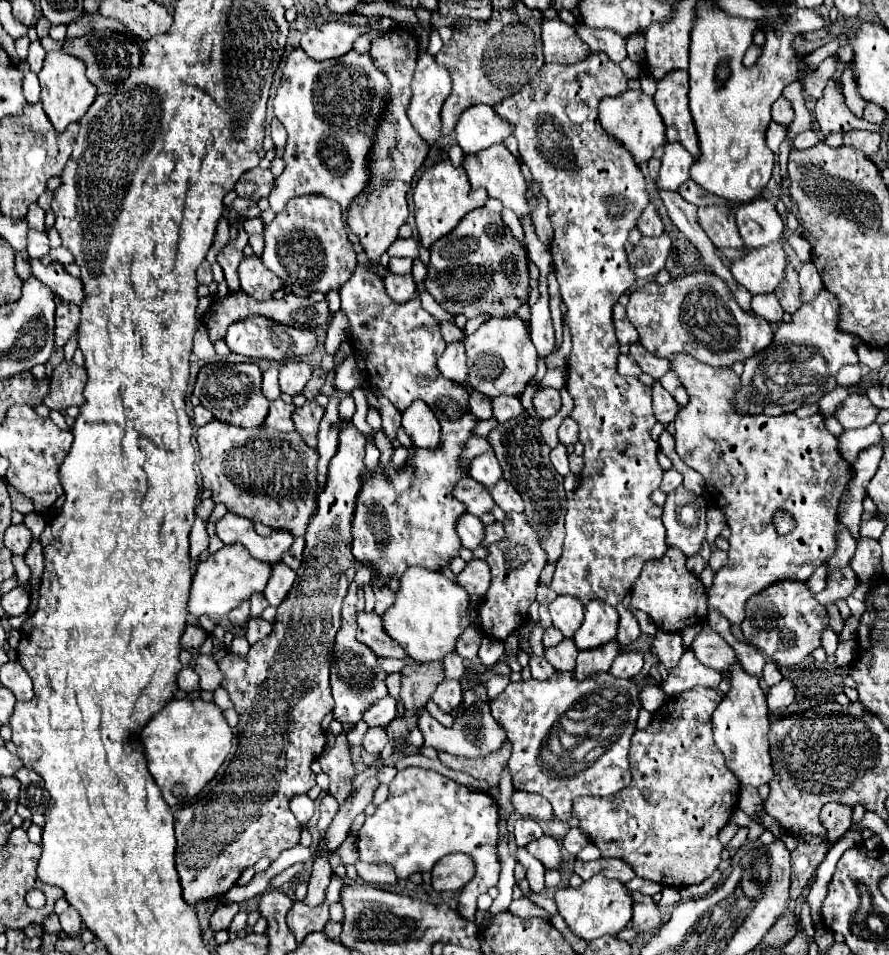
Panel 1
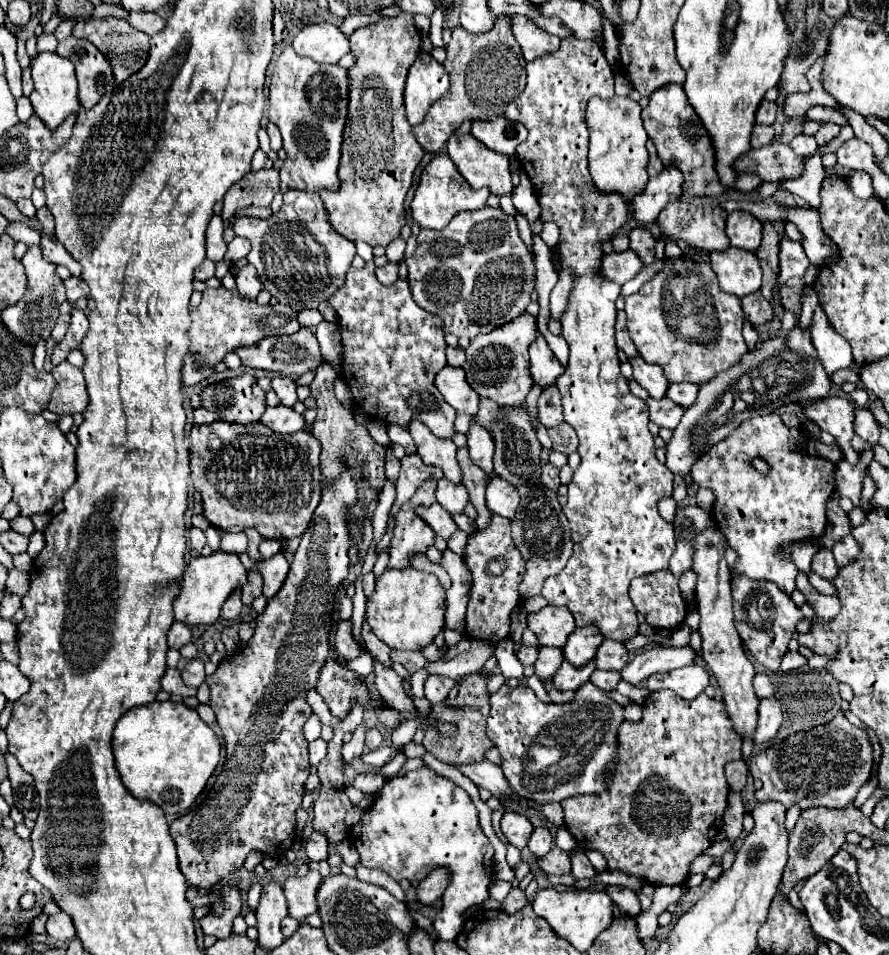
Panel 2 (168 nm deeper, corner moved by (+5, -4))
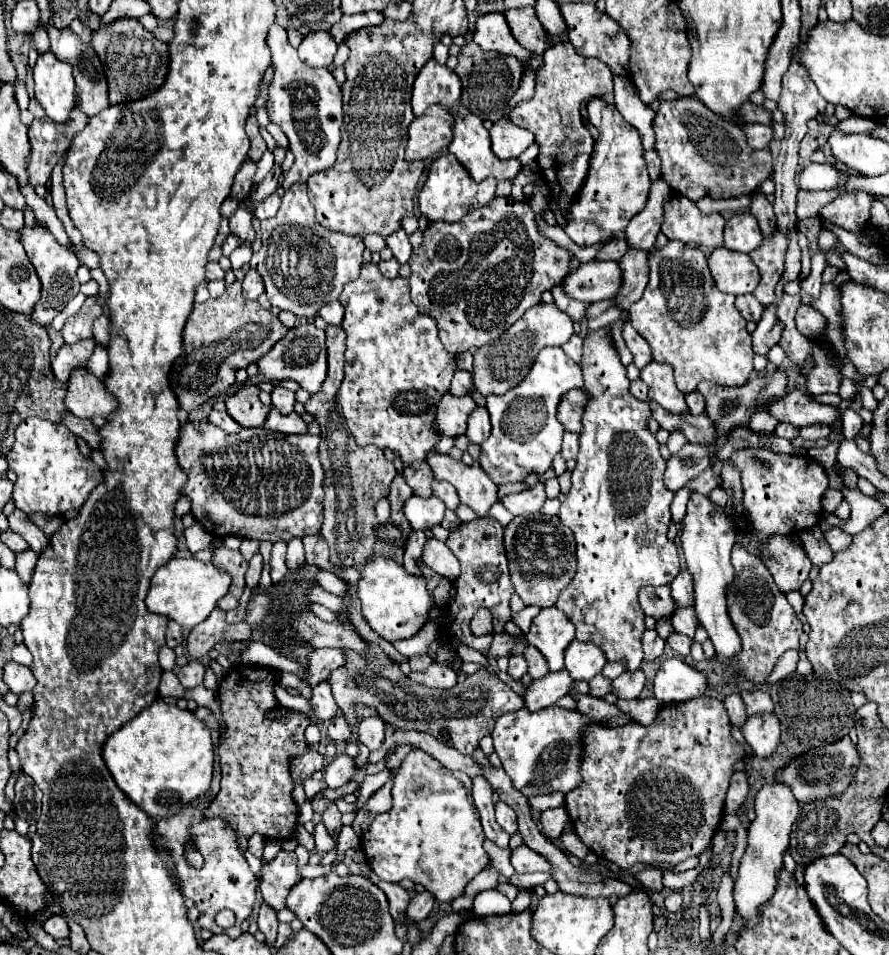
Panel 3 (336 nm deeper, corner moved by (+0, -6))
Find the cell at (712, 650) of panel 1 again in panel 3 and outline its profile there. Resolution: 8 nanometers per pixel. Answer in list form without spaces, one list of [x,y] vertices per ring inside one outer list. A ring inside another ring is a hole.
[[[641,669],[637,673],[621,673],[617,679],[613,679],[611,693],[617,699],[639,699],[643,685],[645,685],[645,673]]]

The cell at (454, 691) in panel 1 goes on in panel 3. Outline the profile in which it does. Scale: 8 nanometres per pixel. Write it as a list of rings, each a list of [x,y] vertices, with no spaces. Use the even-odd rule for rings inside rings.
[[[431,663],[425,671],[411,673],[409,677],[417,683],[423,683],[423,685],[435,687],[435,689],[451,689],[457,683],[457,673],[453,671],[453,667],[439,665],[439,663]]]

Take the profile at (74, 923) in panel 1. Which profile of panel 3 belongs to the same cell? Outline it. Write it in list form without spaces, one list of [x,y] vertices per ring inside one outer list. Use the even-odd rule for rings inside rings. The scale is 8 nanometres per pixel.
[[[53,915],[49,917],[45,923],[43,923],[43,929],[53,937],[53,939],[63,939],[63,937],[69,937],[69,927],[67,927],[67,921],[63,921],[59,915]]]

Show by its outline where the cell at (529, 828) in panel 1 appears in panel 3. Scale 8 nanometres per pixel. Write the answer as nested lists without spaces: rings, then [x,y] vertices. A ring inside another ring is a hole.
[[[497,801],[497,803],[495,803],[495,817],[497,817],[497,823],[499,823],[509,835],[517,833],[517,817],[515,817],[515,811],[513,811],[509,805],[505,805],[503,801]]]

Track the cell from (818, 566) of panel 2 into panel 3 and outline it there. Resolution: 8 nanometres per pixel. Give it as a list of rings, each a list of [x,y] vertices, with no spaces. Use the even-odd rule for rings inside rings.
[[[813,525],[813,529],[805,529],[805,533],[801,533],[799,537],[801,537],[801,543],[813,565],[821,567],[833,559],[833,551],[829,549],[819,525]]]

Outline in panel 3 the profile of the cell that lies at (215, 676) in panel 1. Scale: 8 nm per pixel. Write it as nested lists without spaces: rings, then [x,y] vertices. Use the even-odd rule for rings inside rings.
[[[189,661],[185,667],[181,667],[177,671],[177,679],[183,685],[183,689],[193,689],[193,687],[201,685],[203,675],[205,675],[205,665],[199,661]]]

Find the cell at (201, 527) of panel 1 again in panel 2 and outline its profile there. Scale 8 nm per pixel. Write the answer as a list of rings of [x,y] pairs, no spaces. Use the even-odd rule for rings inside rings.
[[[192,527],[192,529],[190,529],[190,549],[194,549],[194,551],[200,553],[204,545],[206,545],[206,537],[204,537],[204,533],[202,533],[200,529]]]

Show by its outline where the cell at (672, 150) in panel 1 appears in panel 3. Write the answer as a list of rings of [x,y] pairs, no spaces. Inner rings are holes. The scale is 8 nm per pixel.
[[[663,179],[653,181],[645,209],[637,213],[625,229],[625,241],[629,243],[629,249],[653,249],[655,237],[663,223],[663,203],[671,197],[671,193],[671,187]]]

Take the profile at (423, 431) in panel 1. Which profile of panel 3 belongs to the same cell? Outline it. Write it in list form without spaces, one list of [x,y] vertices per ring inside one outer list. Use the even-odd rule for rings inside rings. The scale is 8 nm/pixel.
[[[429,451],[427,463],[437,479],[445,479],[457,489],[459,501],[471,507],[477,517],[489,517],[489,509],[497,503],[497,485],[493,485],[489,475],[477,463],[467,467],[461,461],[435,451]]]

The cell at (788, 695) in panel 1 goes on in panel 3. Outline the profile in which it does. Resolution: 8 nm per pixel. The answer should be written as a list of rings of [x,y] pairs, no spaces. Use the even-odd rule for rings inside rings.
[[[761,713],[749,717],[741,733],[757,757],[769,757],[779,743],[781,725],[773,713]]]

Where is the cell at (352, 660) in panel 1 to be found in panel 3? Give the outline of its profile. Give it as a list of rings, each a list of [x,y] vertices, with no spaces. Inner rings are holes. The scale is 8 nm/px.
[[[319,683],[317,687],[313,687],[313,697],[309,699],[309,705],[313,707],[313,713],[307,715],[307,719],[311,723],[321,723],[321,721],[329,721],[335,717],[337,713],[337,705],[333,701],[331,695],[331,687],[329,683]]]

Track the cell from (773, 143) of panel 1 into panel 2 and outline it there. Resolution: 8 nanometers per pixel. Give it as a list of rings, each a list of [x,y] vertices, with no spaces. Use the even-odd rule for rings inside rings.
[[[756,125],[754,127],[754,131],[752,131],[752,147],[754,149],[764,147],[772,141],[774,141],[774,127],[768,127],[768,125]]]

